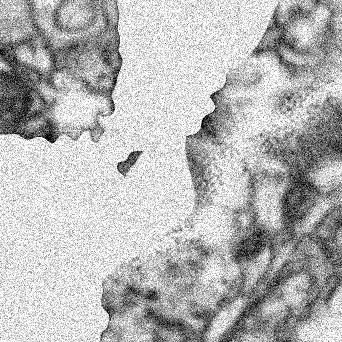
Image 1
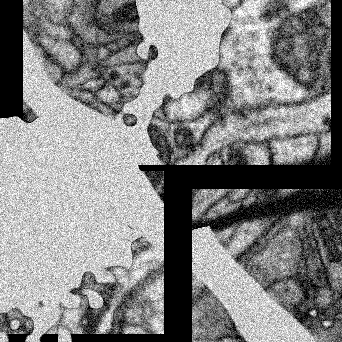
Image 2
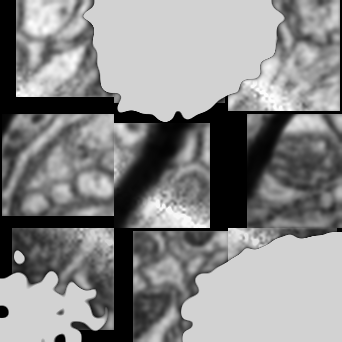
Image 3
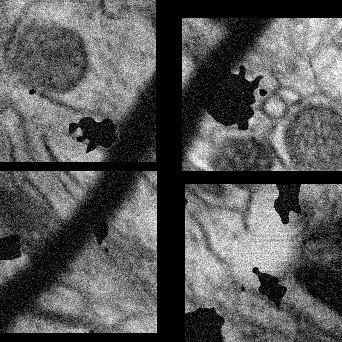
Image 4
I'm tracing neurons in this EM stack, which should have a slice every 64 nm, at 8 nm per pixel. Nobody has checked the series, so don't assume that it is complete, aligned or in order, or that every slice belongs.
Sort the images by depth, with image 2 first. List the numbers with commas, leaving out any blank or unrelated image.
2, 4, 3, 1

